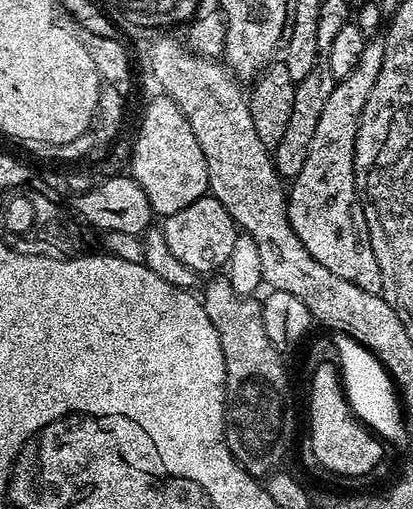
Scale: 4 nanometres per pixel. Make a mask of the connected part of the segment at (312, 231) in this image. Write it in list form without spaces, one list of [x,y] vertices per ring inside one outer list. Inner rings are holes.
[[[377,37],[370,38],[363,53],[359,53],[359,61],[355,61],[355,69],[351,69],[347,77],[337,80],[335,89],[331,89],[331,98],[323,108],[323,117],[319,117],[315,137],[311,137],[303,170],[299,177],[291,180],[287,191],[291,228],[311,257],[319,261],[319,265],[331,269],[335,277],[343,277],[343,281],[351,281],[351,285],[359,285],[359,289],[367,289],[367,293],[376,295],[382,294],[383,277],[379,273],[379,261],[375,261],[375,249],[371,249],[361,199],[357,196],[353,154],[363,105],[367,105],[379,69],[383,69],[384,52],[384,42]]]

